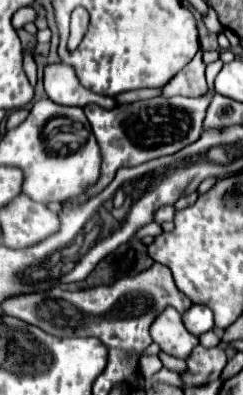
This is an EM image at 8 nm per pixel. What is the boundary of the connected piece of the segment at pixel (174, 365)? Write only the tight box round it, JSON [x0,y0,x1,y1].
[158,351,187,373]

